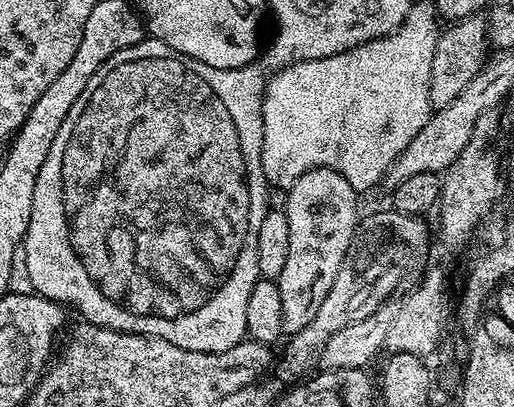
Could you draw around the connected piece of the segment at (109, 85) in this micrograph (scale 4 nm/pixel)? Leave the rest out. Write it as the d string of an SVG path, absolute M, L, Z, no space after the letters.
M145 37L138 45L130 45L130 49L122 49L114 53L86 81L86 89L82 89L82 97L74 101L70 113L66 113L66 121L62 121L62 129L58 129L58 137L54 137L54 145L50 145L50 153L46 153L46 161L42 161L42 169L38 169L38 177L34 185L34 205L30 209L30 225L24 234L22 246L26 249L26 265L30 272L32 290L35 294L44 295L55 303L67 305L69 308L77 307L83 318L96 327L109 327L111 331L129 331L135 335L149 335L158 337L162 341L170 341L178 345L178 349L190 349L202 353L222 353L226 349L234 349L234 345L245 342L248 330L246 329L246 304L250 301L250 292L254 290L257 279L260 278L258 269L258 231L248 231L248 199L270 199L270 197L256 197L262 193L270 193L269 183L256 183L256 103L264 103L264 89L266 86L266 74L260 65L247 67L235 67L234 69L214 69L202 61L190 58L189 55L179 55L170 45L166 45L161 39Z

